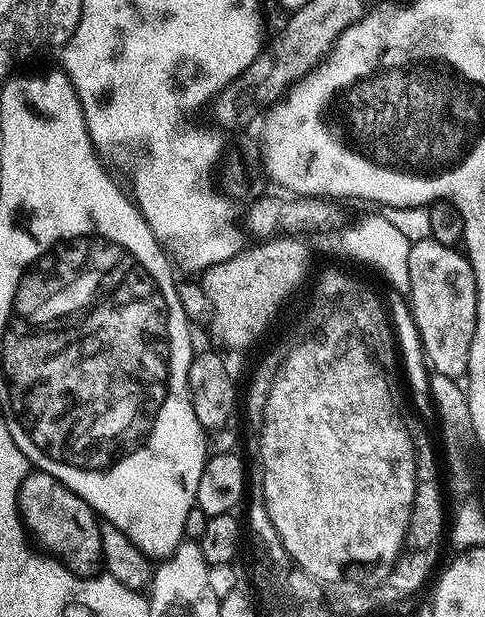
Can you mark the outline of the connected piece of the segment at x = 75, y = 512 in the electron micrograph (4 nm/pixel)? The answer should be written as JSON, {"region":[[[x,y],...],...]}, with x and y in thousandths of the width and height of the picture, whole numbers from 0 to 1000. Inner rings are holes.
{"region":[[[78,760],[58,762],[39,794],[39,840],[58,869],[82,880],[103,904],[122,908],[155,932],[196,935],[214,917],[208,890],[206,843],[196,828],[159,799],[151,799],[118,773]]]}

